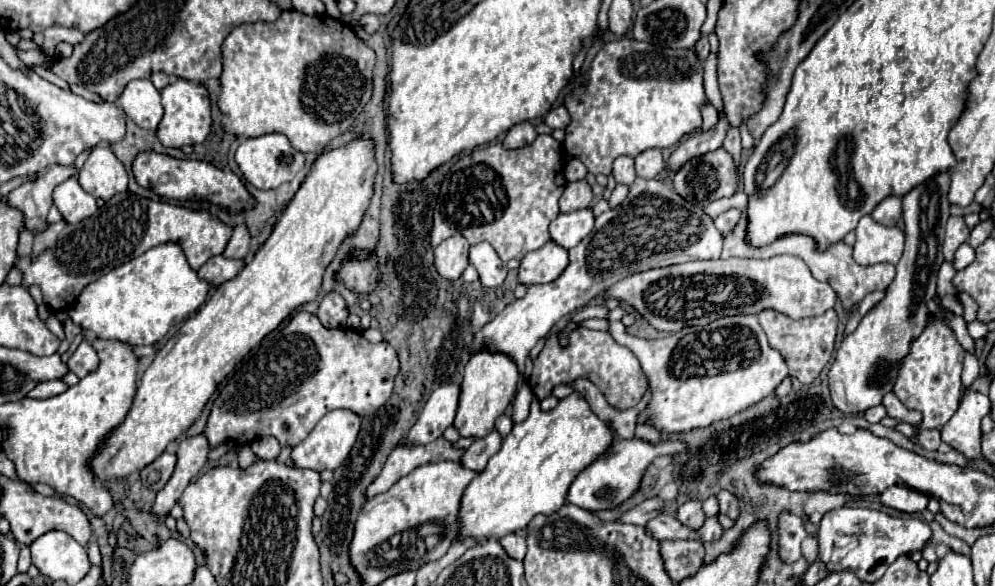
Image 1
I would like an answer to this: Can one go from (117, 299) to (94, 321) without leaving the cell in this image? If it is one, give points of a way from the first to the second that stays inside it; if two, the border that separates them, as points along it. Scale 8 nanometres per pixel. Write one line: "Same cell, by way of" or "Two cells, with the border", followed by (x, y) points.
Same cell, by way of (106, 313)

